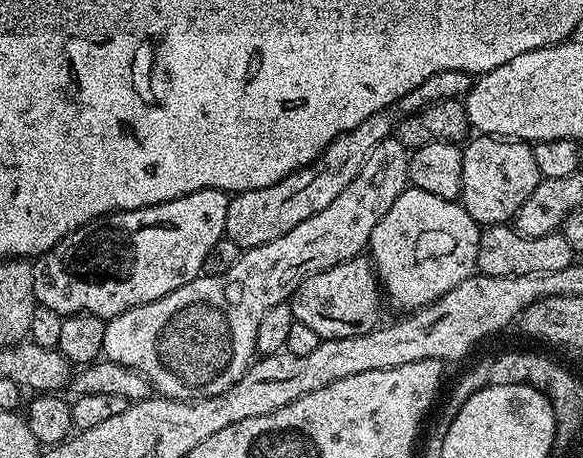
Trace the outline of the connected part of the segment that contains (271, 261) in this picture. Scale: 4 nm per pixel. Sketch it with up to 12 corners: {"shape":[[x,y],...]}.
{"shape":[[395,136],[323,212],[231,272],[108,319],[162,398],[227,392],[266,312],[358,257],[410,185]]}

